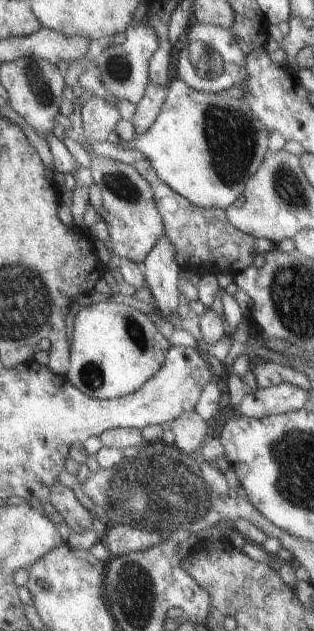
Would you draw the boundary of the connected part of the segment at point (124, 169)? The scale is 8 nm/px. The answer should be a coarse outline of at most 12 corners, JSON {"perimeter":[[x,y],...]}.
{"perimeter":[[91,158],[116,257],[142,264],[164,232],[135,168]]}

